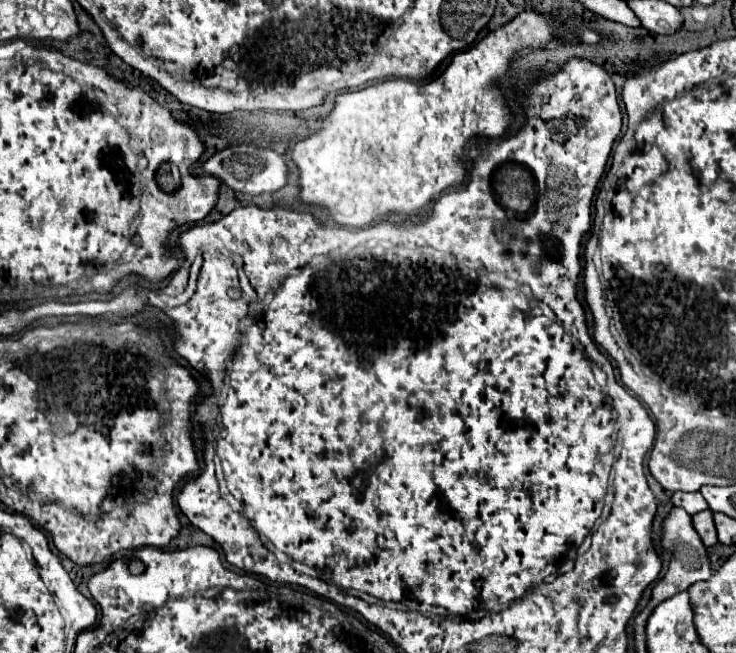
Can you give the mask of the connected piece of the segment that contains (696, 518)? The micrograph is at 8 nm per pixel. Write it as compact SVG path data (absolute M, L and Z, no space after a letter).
M710 509L692 515L692 525L694 525L696 533L700 535L700 539L702 539L702 543L706 547L710 547L710 545L714 545L718 541L716 527L714 527L714 519L712 519L712 511Z

